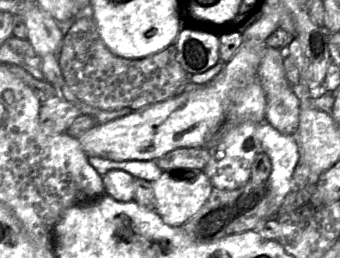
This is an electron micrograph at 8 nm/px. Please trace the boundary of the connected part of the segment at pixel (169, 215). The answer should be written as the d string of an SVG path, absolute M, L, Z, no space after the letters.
M185 168L163 171L152 186L156 199L155 211L170 226L182 226L188 221L203 206L213 189L203 170Z

